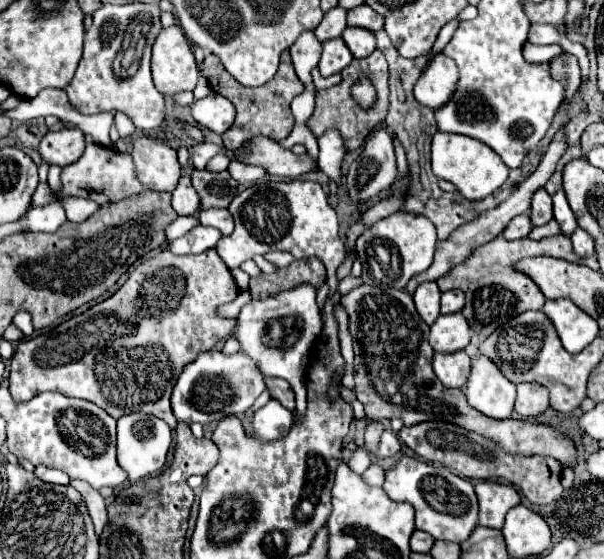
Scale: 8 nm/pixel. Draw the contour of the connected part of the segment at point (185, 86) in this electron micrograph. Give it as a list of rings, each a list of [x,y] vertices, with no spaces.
[[[175,24],[163,28],[157,36],[153,44],[151,72],[155,86],[165,96],[173,96],[183,90],[195,90],[199,80],[199,68],[181,26]]]

